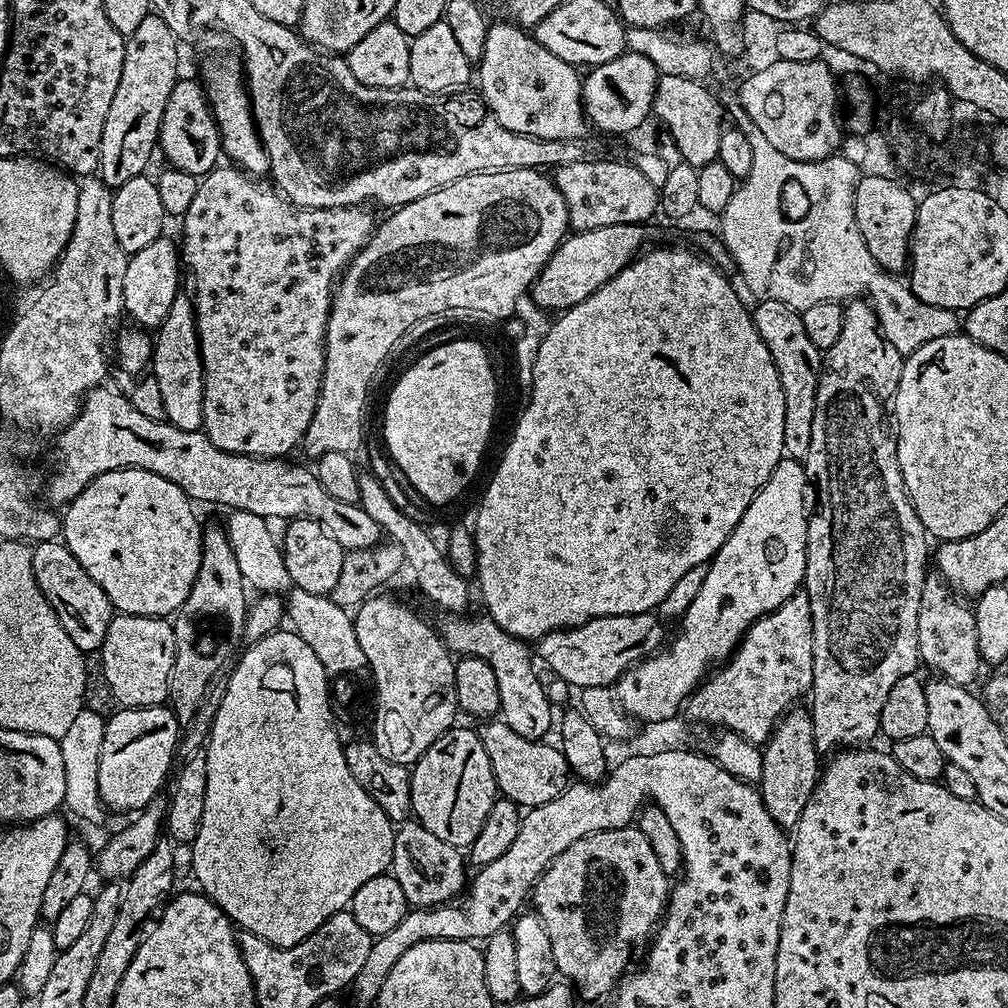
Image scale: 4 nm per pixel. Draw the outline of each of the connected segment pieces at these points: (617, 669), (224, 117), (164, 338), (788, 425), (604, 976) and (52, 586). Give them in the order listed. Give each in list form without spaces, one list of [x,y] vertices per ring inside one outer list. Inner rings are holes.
[[[652,612],[599,616],[587,620],[577,628],[566,628],[546,634],[538,648],[546,663],[552,667],[551,675],[564,680],[573,689],[615,685],[623,672],[633,668],[641,660],[653,655],[665,643],[665,625]]]
[[[235,55],[212,56],[204,64],[202,87],[208,98],[212,117],[216,119],[216,129],[220,132],[220,146],[225,157],[233,165],[244,169],[250,176],[263,177],[269,171],[267,150],[260,140],[256,119],[252,113],[252,101],[246,83],[241,61]],[[236,59],[236,60],[235,60]]]
[[[176,295],[170,314],[155,329],[150,374],[158,378],[162,402],[166,405],[164,420],[178,430],[199,432],[204,426],[204,367],[196,329],[196,305],[191,295],[184,295]]]
[[[762,300],[751,309],[752,321],[774,358],[778,378],[782,382],[782,398],[786,402],[786,418],[782,418],[782,446],[784,456],[790,460],[804,461],[810,450],[810,434],[814,434],[814,402],[818,394],[822,354],[810,342],[802,318],[786,302]]]
[[[637,826],[611,828],[583,836],[552,860],[551,866],[536,881],[534,911],[542,918],[546,934],[550,934],[557,973],[574,985],[581,1001],[600,1000],[615,993],[617,984],[629,971],[628,959],[636,948],[643,949],[655,933],[668,906],[669,895],[670,877],[662,870],[654,850],[650,850],[646,834]]]
[[[59,539],[39,541],[32,549],[32,569],[34,578],[54,614],[58,614],[58,622],[70,634],[74,646],[85,654],[95,653],[104,645],[106,630],[110,630],[110,622],[114,615],[112,604],[106,598],[102,586],[82,570],[78,558],[70,554],[70,550]]]

